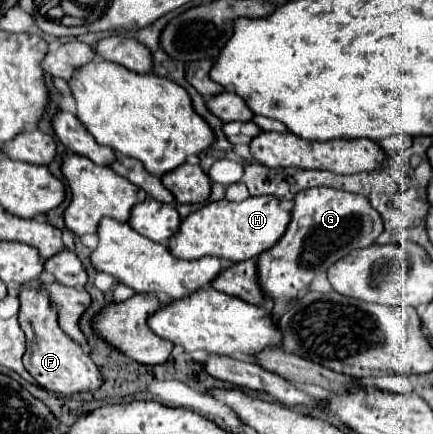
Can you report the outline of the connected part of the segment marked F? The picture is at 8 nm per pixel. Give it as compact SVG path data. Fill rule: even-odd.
M21 288L19 300L21 300L19 324L27 336L27 352L23 356L23 364L27 372L39 382L39 386L63 396L99 390L105 378L101 376L91 356L77 342L65 336L65 332L59 328L59 312L53 306L49 294L43 290Z

